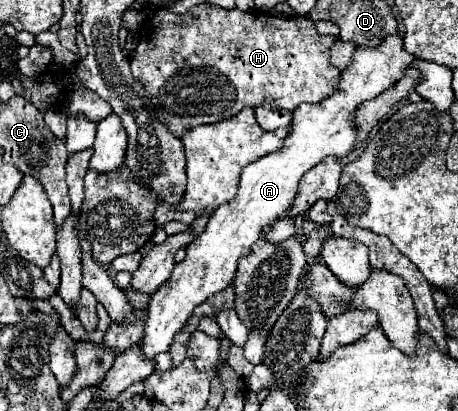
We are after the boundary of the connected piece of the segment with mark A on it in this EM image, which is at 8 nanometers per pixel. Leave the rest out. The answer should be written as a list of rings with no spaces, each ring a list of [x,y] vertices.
[[[388,36],[378,48],[356,48],[352,64],[342,70],[340,88],[334,96],[316,102],[316,104],[300,104],[292,116],[290,134],[284,140],[284,146],[272,154],[262,156],[254,164],[248,164],[242,170],[242,180],[236,196],[216,208],[210,216],[206,230],[194,238],[194,242],[186,248],[184,262],[176,264],[172,276],[156,290],[150,298],[148,320],[144,326],[144,336],[140,340],[142,356],[152,360],[160,352],[168,352],[174,336],[182,332],[194,308],[200,306],[210,296],[222,292],[236,274],[236,264],[240,256],[246,256],[252,244],[260,238],[260,230],[266,224],[272,224],[280,212],[288,210],[296,196],[296,188],[302,176],[320,164],[328,156],[344,158],[354,150],[356,142],[356,126],[352,124],[352,116],[356,108],[386,92],[400,76],[404,68],[412,64],[414,56],[402,50],[400,36]]]

